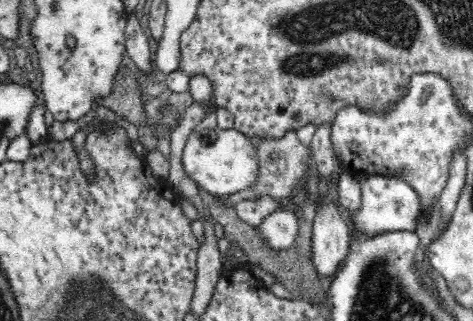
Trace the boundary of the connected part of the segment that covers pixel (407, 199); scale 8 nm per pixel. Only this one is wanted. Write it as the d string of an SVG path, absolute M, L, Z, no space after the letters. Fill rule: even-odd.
M389 173L365 175L360 178L362 188L362 208L355 215L362 221L362 228L368 233L378 233L379 230L402 230L414 233L418 224L426 214L422 197L405 182L402 177Z

